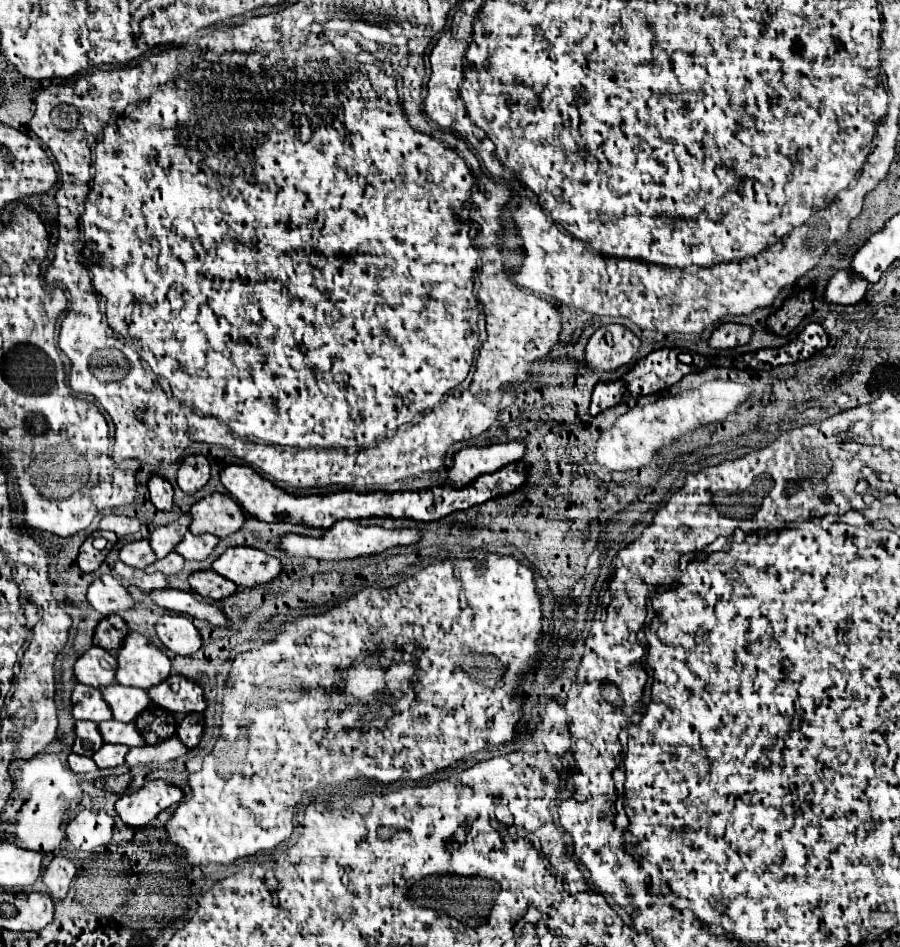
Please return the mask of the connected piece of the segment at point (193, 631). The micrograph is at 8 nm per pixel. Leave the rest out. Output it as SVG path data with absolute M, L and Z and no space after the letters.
M163 615L155 625L155 631L161 643L177 655L193 655L203 645L197 627L183 615Z

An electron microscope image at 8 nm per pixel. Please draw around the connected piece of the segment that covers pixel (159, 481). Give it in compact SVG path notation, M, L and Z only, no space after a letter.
M153 475L149 479L149 493L151 493L151 503L159 511L171 511L173 509L173 487L169 481L165 481L159 475Z

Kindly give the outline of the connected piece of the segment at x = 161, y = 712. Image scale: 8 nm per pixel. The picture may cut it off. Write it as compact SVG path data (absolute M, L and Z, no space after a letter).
M151 705L133 721L133 725L139 729L145 743L153 745L175 735L177 717L167 709L159 709L159 705Z

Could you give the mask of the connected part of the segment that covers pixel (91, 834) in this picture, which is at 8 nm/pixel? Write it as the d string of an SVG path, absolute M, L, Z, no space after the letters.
M83 809L69 825L67 825L67 839L73 847L83 851L93 851L93 847L107 845L111 841L115 821L105 811L91 811Z

